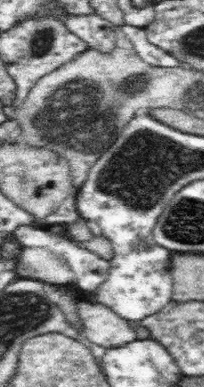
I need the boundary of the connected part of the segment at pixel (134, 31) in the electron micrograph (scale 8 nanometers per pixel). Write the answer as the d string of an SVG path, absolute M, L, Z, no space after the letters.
M121 26L125 36L133 42L133 46L137 48L137 54L139 58L143 58L145 64L149 66L159 66L159 68L175 68L179 66L177 58L167 54L163 48L159 46L153 46L149 40L147 40L147 32L143 28L135 28L135 26Z

